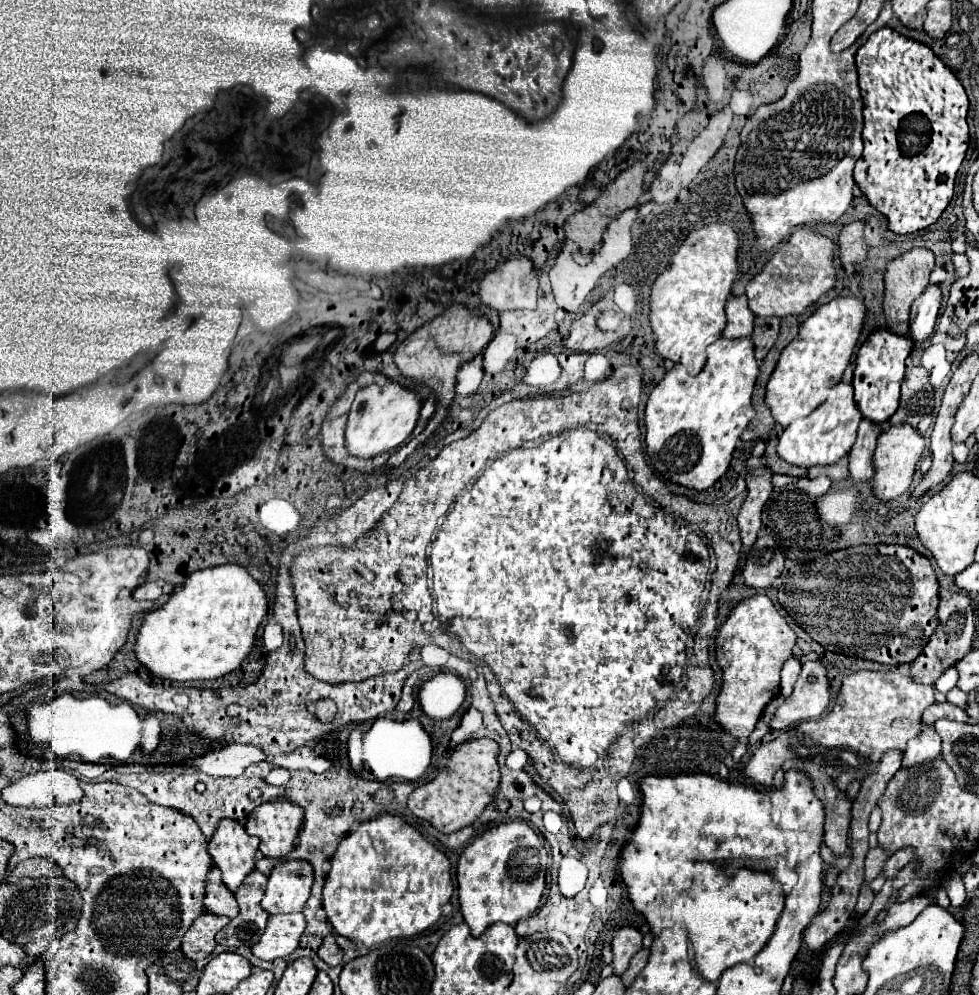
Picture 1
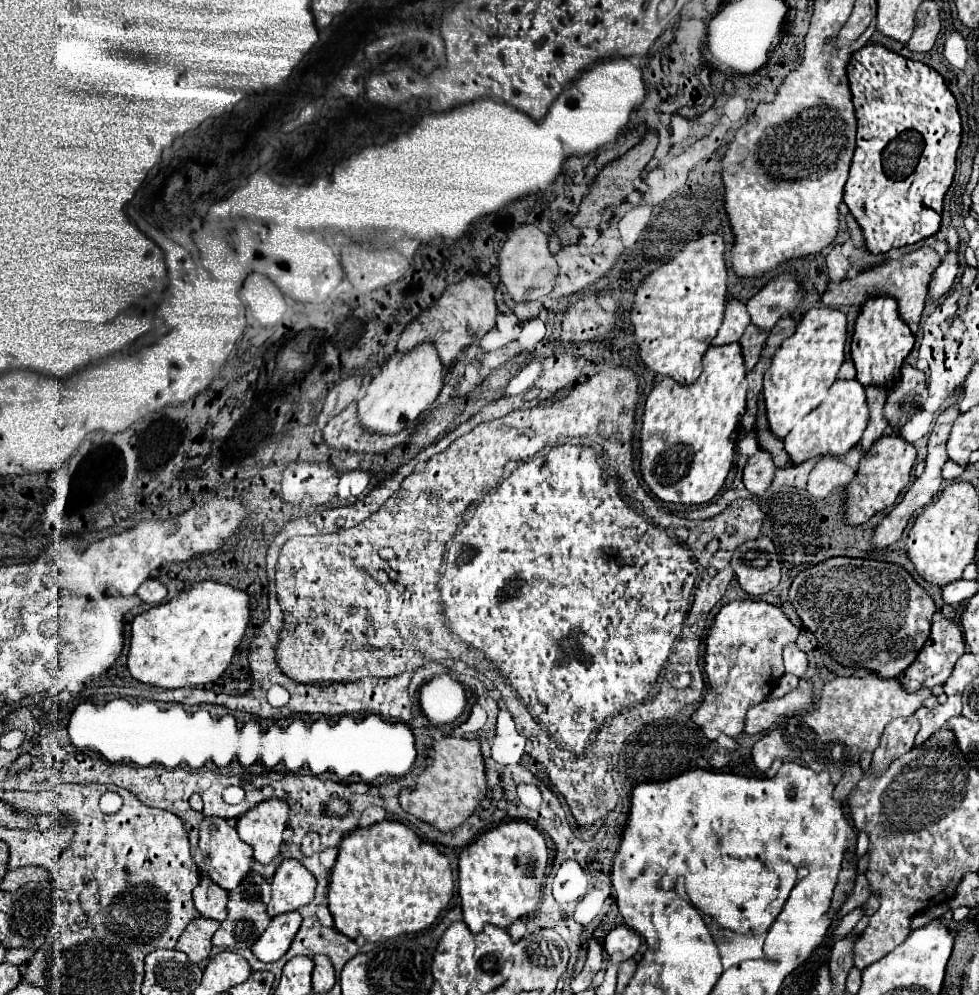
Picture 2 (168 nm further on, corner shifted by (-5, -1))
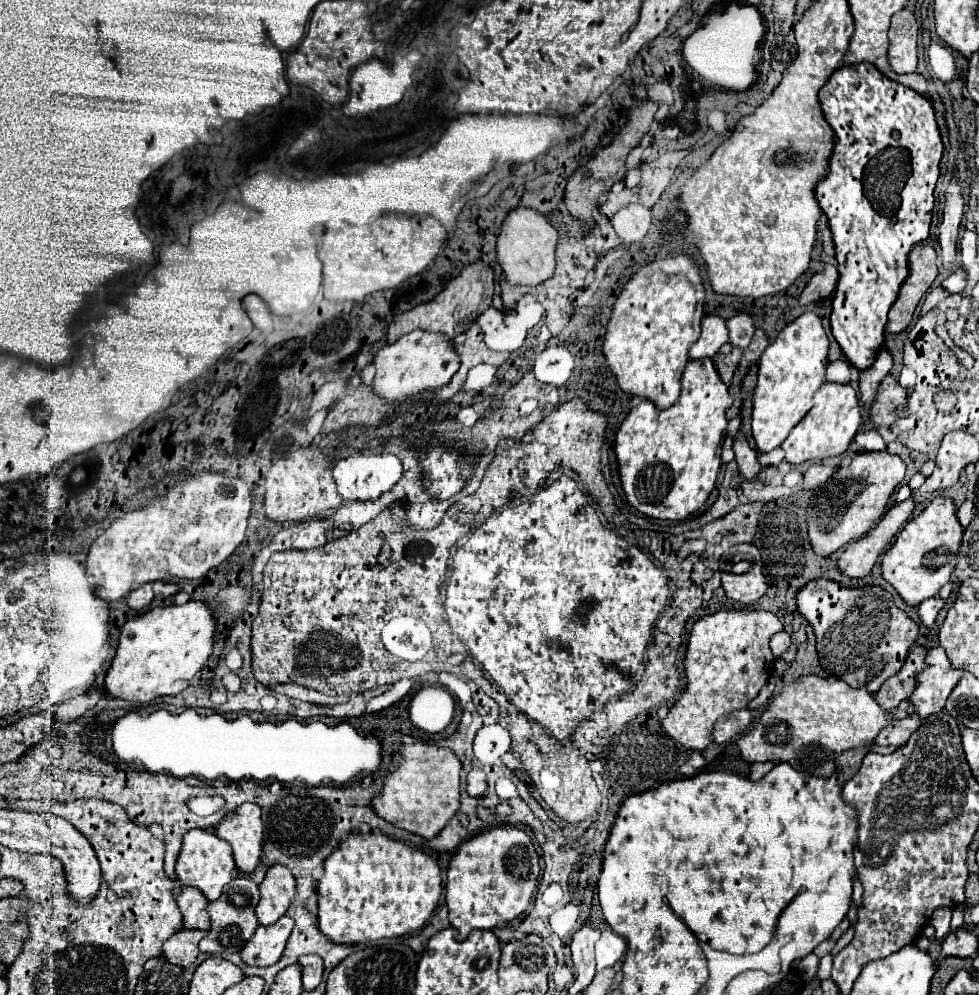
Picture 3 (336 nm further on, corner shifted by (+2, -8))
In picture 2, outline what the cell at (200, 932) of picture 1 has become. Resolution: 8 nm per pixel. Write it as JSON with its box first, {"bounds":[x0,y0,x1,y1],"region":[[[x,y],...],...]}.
{"bounds":[176,917,220,963],"region":[[[202,917],[194,919],[180,935],[176,943],[176,951],[184,951],[192,963],[204,961],[210,955],[210,949],[212,949],[210,939],[218,927],[220,927],[220,921],[202,919]]]}

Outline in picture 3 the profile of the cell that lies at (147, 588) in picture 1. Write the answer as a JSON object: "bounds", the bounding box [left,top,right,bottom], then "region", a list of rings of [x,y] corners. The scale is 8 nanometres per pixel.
{"bounds":[127,584,155,610],"region":[[[143,584],[143,586],[135,588],[135,590],[127,596],[127,604],[129,604],[129,608],[133,608],[133,610],[143,610],[143,608],[147,608],[147,606],[151,604],[153,596],[155,596],[153,584]]]}

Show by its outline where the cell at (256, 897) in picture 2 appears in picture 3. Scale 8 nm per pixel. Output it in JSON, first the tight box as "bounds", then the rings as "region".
{"bounds":[199,878,259,954],"region":[[[233,878],[233,882],[223,888],[221,898],[215,902],[209,902],[207,912],[211,916],[211,930],[209,934],[199,942],[199,950],[207,954],[229,954],[229,952],[241,952],[243,946],[253,938],[259,922],[255,916],[255,908],[259,902],[259,886],[249,878]]]}

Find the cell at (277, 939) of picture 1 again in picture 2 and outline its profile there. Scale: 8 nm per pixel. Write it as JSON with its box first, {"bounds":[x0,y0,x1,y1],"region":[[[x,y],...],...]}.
{"bounds":[252,911,302,963],"region":[[[298,911],[272,917],[264,935],[260,935],[260,939],[254,943],[252,953],[264,963],[278,961],[288,951],[294,935],[298,933],[300,923],[302,915]]]}

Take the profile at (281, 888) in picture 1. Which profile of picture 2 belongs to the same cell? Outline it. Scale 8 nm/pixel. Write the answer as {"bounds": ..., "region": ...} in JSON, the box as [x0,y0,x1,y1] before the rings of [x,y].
{"bounds":[268,859,316,917],"region":[[[282,859],[272,877],[272,899],[268,903],[268,915],[276,917],[288,911],[298,911],[314,899],[316,879],[296,859]]]}

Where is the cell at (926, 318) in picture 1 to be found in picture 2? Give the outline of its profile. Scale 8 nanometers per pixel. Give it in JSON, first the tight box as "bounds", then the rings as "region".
{"bounds":[930,245,958,299],"region":[[[958,245],[950,247],[948,253],[944,255],[944,261],[938,265],[932,281],[930,281],[930,297],[938,299],[946,295],[956,279],[958,273]]]}

